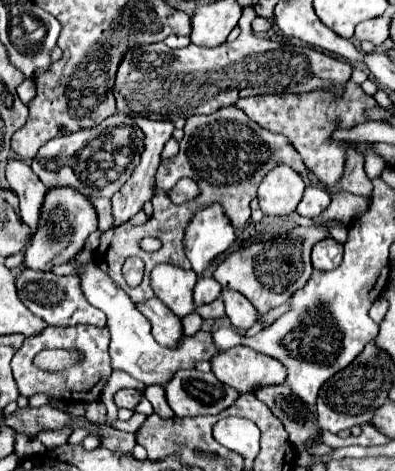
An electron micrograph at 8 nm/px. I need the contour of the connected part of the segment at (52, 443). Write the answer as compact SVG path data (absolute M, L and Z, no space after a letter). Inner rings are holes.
M61 431L61 433L39 433L37 439L45 445L45 449L47 449L47 453L49 453L53 447L63 445L63 443L69 439L69 433L65 433L65 431Z

